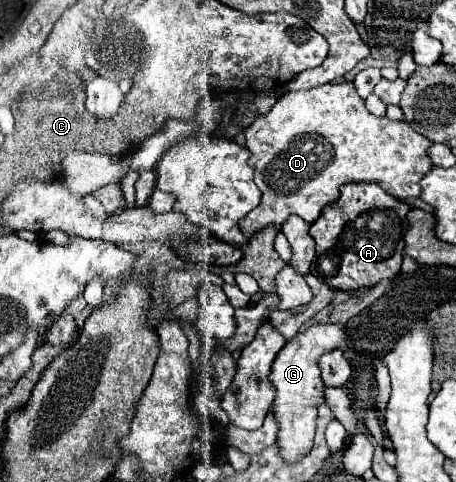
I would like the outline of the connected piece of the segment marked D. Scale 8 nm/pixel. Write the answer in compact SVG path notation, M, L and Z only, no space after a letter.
M327 83L307 91L287 91L277 99L269 113L255 119L243 135L245 147L251 151L255 183L261 191L259 207L239 223L241 233L249 239L267 225L281 227L289 215L299 215L303 221L313 223L321 209L339 197L339 187L345 183L381 183L381 187L387 187L387 191L397 199L419 197L419 181L427 171L431 171L431 161L427 161L427 147L431 141L417 135L405 121L371 115L353 83Z

